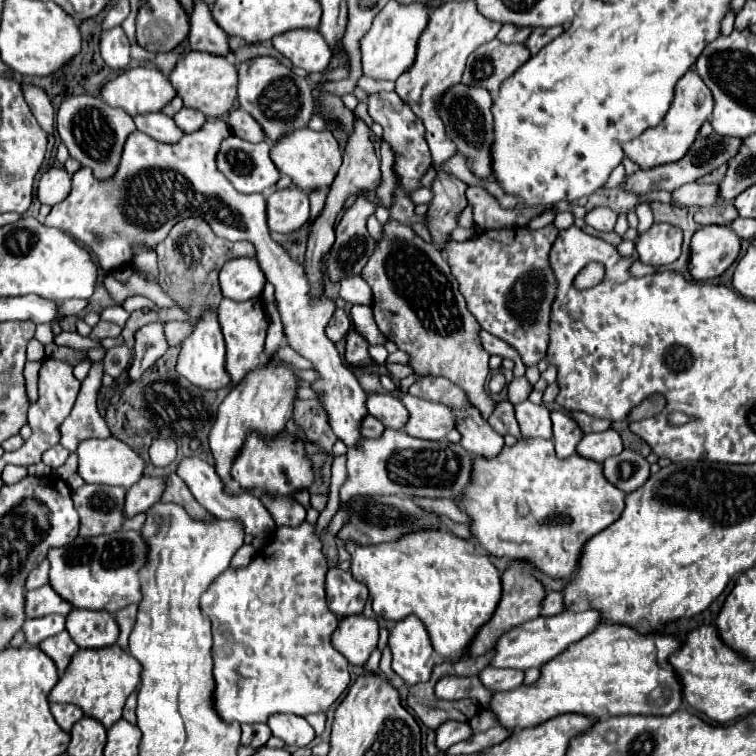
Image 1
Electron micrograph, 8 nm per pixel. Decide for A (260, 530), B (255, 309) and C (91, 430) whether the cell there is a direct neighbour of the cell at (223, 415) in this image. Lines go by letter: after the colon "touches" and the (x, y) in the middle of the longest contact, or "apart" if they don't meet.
A: touches (223, 484)
B: touches (248, 375)
C: apart

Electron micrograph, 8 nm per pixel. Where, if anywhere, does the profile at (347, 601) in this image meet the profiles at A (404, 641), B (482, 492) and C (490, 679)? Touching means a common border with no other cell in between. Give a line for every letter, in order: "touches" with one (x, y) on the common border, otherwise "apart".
A: apart
B: apart
C: apart

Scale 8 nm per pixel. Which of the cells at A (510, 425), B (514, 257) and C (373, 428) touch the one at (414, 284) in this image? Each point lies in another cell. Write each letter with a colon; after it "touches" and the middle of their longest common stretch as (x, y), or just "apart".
A: touches (492, 411)
B: touches (461, 292)
C: apart

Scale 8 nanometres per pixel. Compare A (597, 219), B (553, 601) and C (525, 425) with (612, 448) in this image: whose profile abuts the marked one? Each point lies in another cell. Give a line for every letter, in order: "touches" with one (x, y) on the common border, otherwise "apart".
A: apart
B: apart
C: apart

